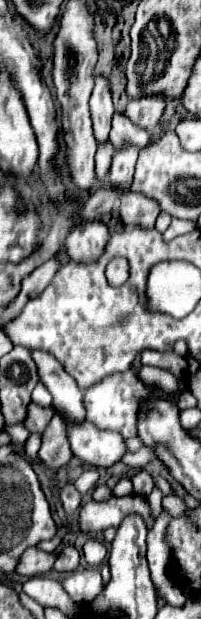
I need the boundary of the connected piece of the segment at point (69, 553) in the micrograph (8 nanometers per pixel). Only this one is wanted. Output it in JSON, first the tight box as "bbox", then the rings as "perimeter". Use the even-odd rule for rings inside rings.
{"bbox":[54,545,80,573],"perimeter":[[[66,545],[66,547],[58,553],[58,559],[56,559],[56,563],[54,563],[54,569],[60,571],[60,573],[76,571],[76,567],[78,567],[78,559],[80,559],[80,555],[78,555],[75,546]]]}

